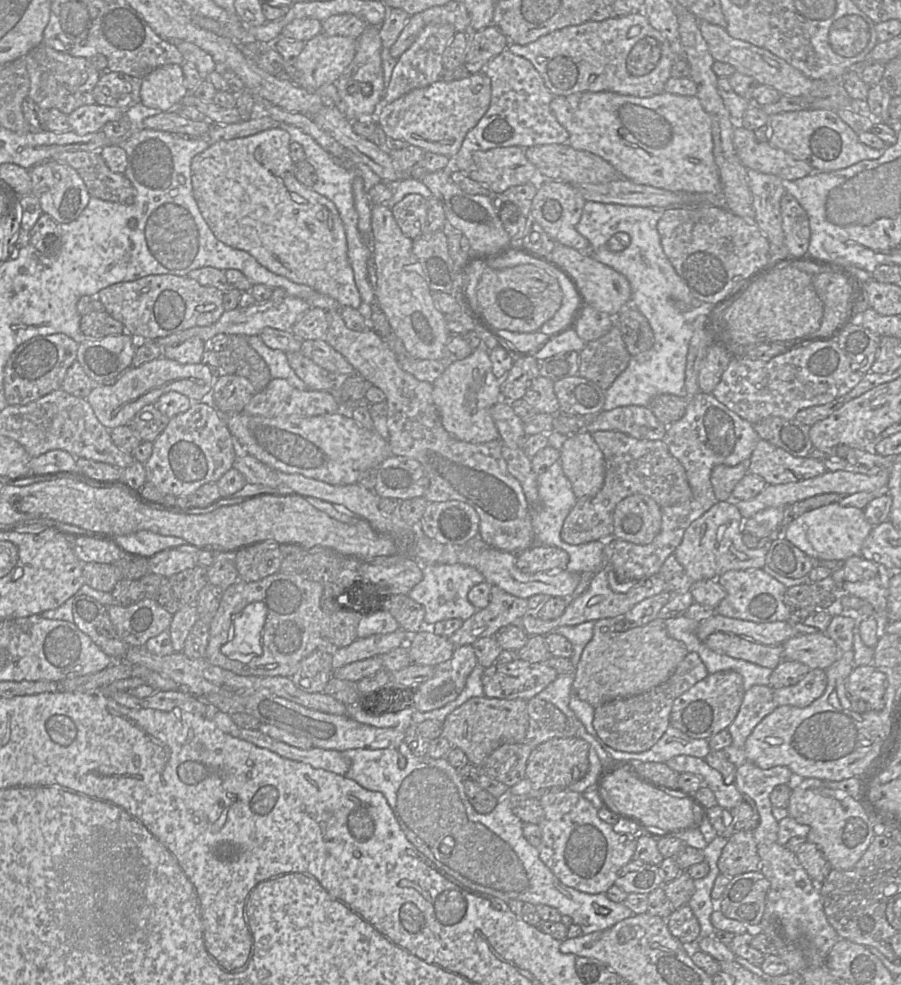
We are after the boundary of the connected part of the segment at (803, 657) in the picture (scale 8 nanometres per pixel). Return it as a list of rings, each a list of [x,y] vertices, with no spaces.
[[[822,632],[797,634],[784,644],[783,660],[797,661],[810,669],[825,670],[840,657],[836,643]]]

